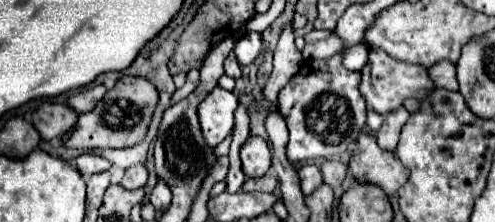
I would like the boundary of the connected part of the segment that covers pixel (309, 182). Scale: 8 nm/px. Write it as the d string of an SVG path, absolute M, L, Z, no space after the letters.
M304 165L298 171L298 175L300 175L300 183L302 183L304 195L310 195L316 187L320 187L324 183L322 173L320 173L320 167L316 167L316 165Z

